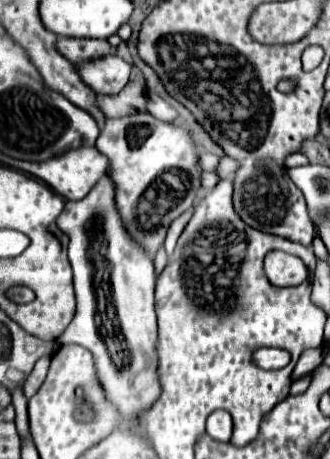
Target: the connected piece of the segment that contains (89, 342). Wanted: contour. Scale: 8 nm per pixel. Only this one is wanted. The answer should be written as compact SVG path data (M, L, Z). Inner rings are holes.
M106 171L92 191L80 201L66 201L58 227L70 237L68 259L74 271L76 315L56 339L62 345L82 345L92 351L110 399L124 415L136 415L160 395L156 375L156 273L146 249L128 233L118 207L116 185Z

